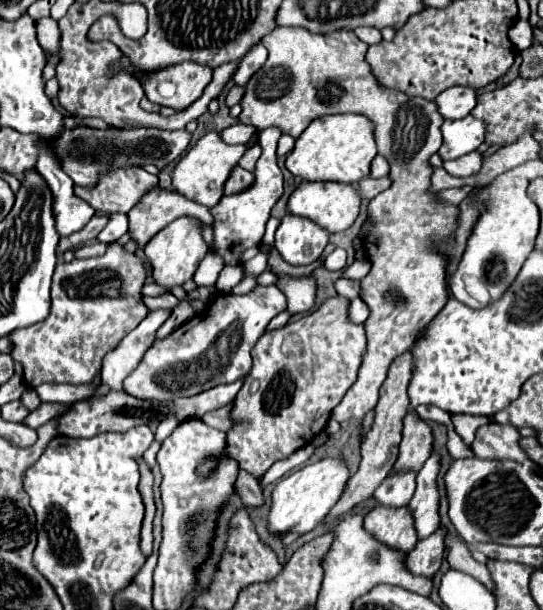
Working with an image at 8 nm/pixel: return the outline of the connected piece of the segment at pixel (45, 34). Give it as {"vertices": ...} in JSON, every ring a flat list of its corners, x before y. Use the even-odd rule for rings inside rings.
{"vertices":[[53,18,37,20,37,34,39,34,39,42,41,42,43,50,50,55,42,73,43,79,48,81,55,77,55,68,60,60,59,28,57,28,57,22]]}

